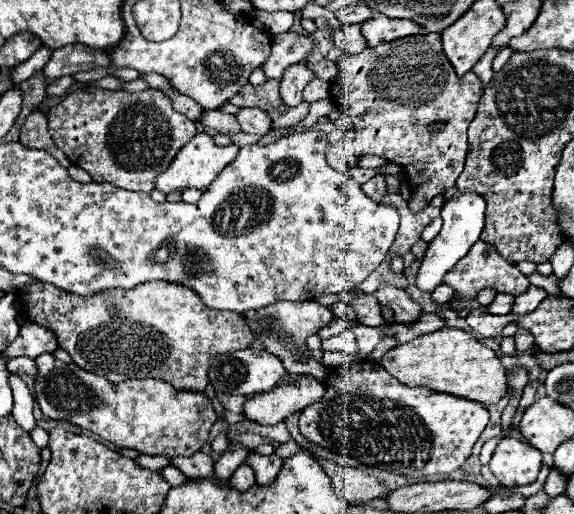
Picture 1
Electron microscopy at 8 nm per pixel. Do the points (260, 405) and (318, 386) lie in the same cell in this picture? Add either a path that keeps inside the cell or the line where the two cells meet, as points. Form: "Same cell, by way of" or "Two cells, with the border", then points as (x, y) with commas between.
Same cell, by way of (262, 403), (297, 399)

